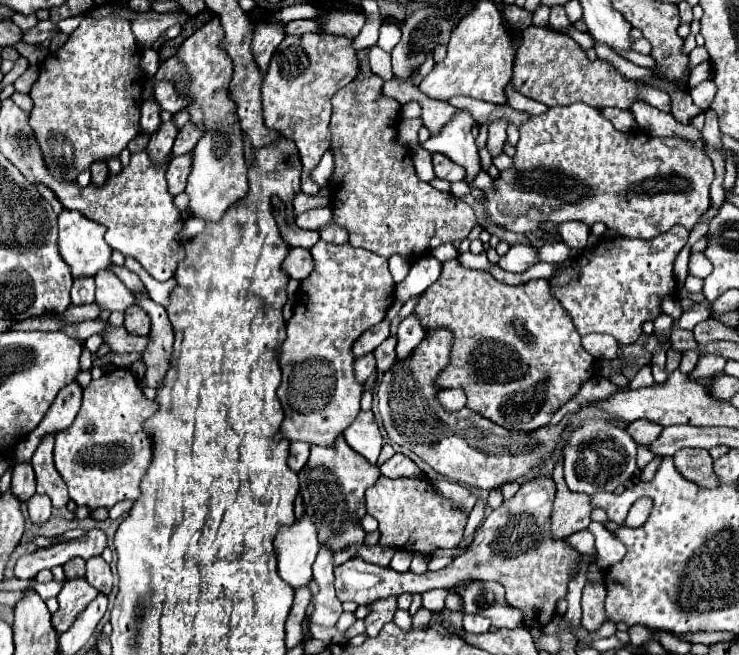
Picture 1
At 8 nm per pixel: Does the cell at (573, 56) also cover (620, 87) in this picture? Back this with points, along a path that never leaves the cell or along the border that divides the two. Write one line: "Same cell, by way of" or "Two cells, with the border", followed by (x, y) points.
Same cell, by way of (619, 83)

